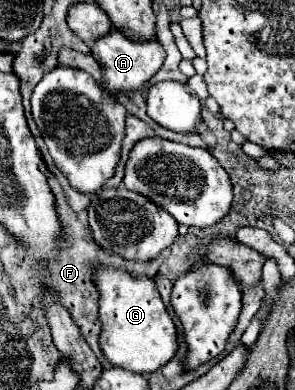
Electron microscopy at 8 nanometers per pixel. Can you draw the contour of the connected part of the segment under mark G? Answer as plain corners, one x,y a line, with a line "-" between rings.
94,266
92,282
100,294
100,348
112,366
138,374
162,368
176,352
176,326
166,312
154,278
134,276
124,268

